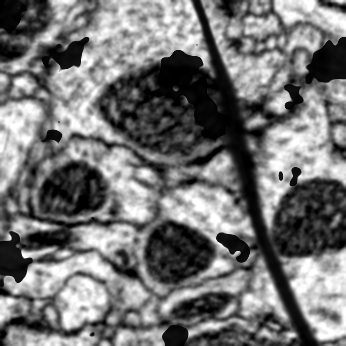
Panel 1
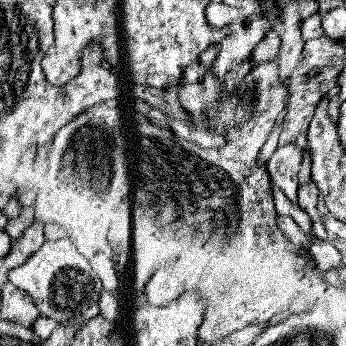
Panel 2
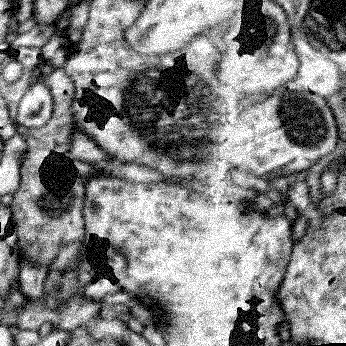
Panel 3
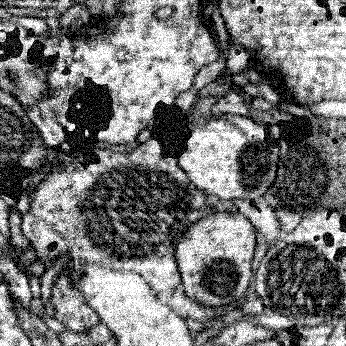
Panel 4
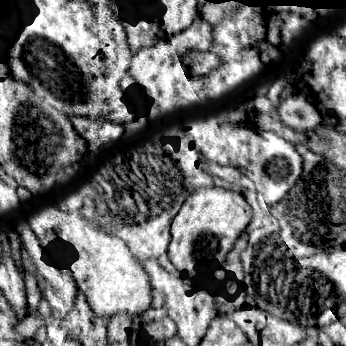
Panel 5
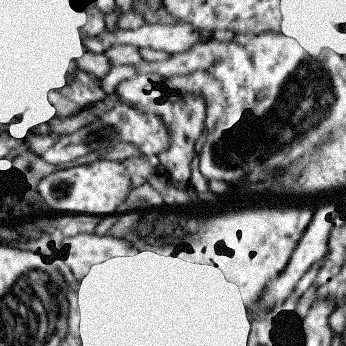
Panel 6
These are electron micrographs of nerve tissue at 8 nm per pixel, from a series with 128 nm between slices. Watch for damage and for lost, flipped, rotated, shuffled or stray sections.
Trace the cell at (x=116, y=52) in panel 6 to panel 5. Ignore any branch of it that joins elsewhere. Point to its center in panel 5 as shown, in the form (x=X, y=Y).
(x=180, y=84)

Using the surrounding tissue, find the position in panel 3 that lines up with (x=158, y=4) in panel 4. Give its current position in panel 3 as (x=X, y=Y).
(x=218, y=310)

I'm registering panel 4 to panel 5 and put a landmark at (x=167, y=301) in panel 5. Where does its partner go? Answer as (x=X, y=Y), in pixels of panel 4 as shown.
(x=189, y=329)

